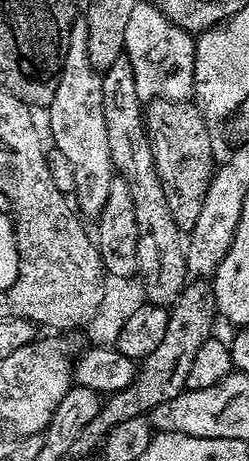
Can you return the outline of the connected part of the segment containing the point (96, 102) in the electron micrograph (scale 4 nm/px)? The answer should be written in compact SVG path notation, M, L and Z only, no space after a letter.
M75 19L70 31L62 73L58 76L56 94L48 105L48 112L53 147L58 148L60 154L65 154L68 162L72 162L72 171L76 177L72 196L77 211L83 217L97 218L104 210L104 202L108 202L108 190L112 190L116 173L112 154L108 150L108 130L104 130L102 77L99 69L94 68L88 58L88 26L85 19Z

